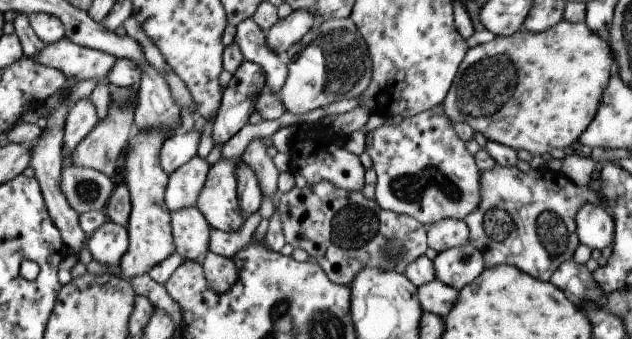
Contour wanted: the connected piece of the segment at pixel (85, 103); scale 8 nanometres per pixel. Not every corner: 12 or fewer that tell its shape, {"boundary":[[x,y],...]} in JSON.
{"boundary":[[87,98],[68,108],[62,158],[92,131],[98,121]]}

